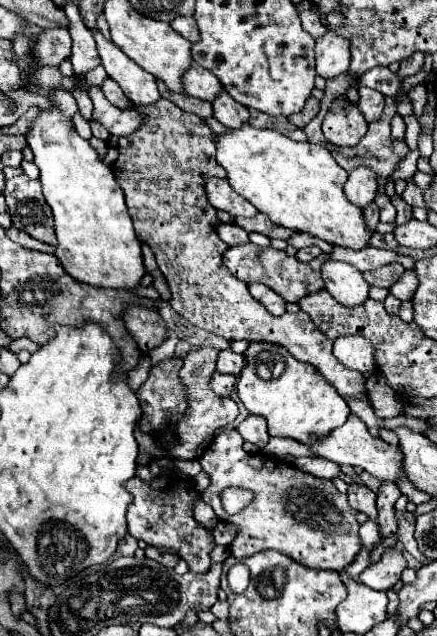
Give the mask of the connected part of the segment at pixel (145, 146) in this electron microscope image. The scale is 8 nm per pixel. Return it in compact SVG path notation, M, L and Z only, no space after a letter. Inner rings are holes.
M160 98L156 104L150 104L146 108L138 108L140 116L144 116L144 124L132 132L132 136L118 138L118 160L112 164L112 172L120 184L120 188L126 194L126 206L130 210L136 234L140 242L146 242L152 248L152 254L158 262L158 268L162 270L168 288L172 292L170 306L184 316L190 324L208 330L212 334L218 334L226 340L256 340L256 342L272 342L284 346L296 360L308 362L316 366L316 370L338 390L342 398L356 398L356 400L368 400L366 394L366 378L358 370L346 368L334 354L332 354L332 340L326 338L316 324L312 324L312 318L298 310L294 314L286 312L284 316L272 316L258 300L254 300L248 292L248 284L238 280L230 274L228 268L222 268L222 252L228 248L224 244L214 226L218 224L216 208L210 206L206 194L204 194L204 182L210 176L226 176L224 168L216 162L216 146L214 146L214 134L212 130L202 122L200 116L192 112L184 112L176 108L166 98Z

